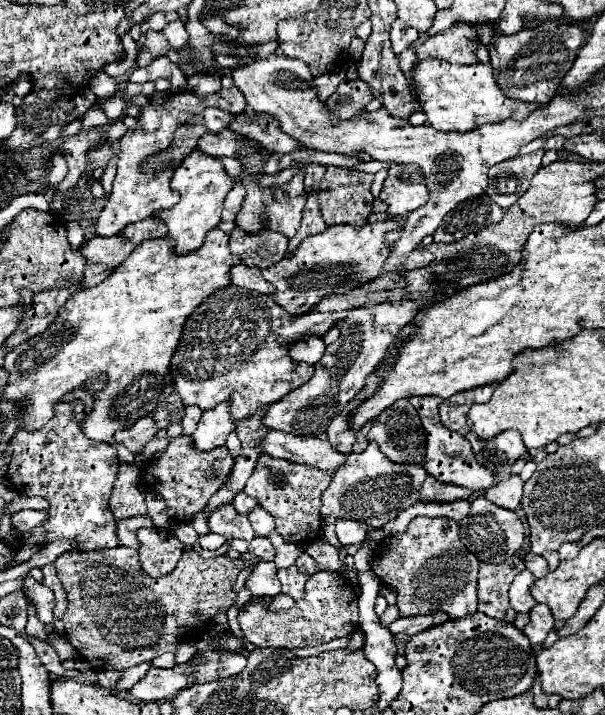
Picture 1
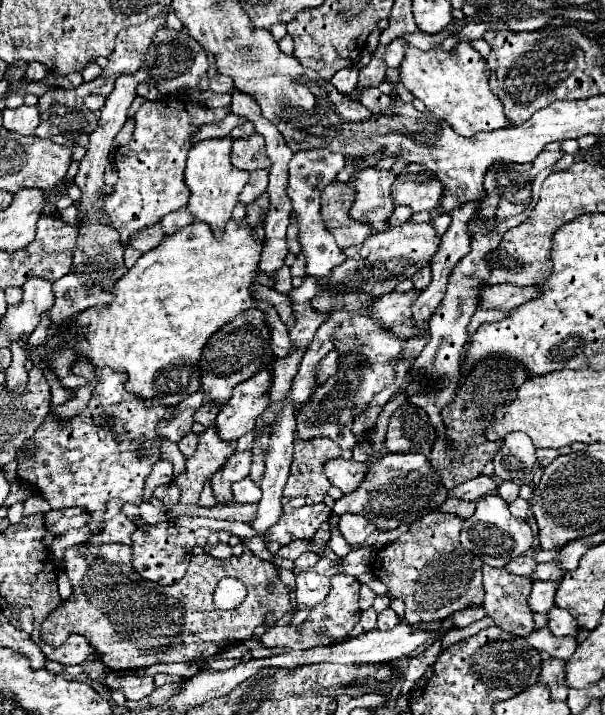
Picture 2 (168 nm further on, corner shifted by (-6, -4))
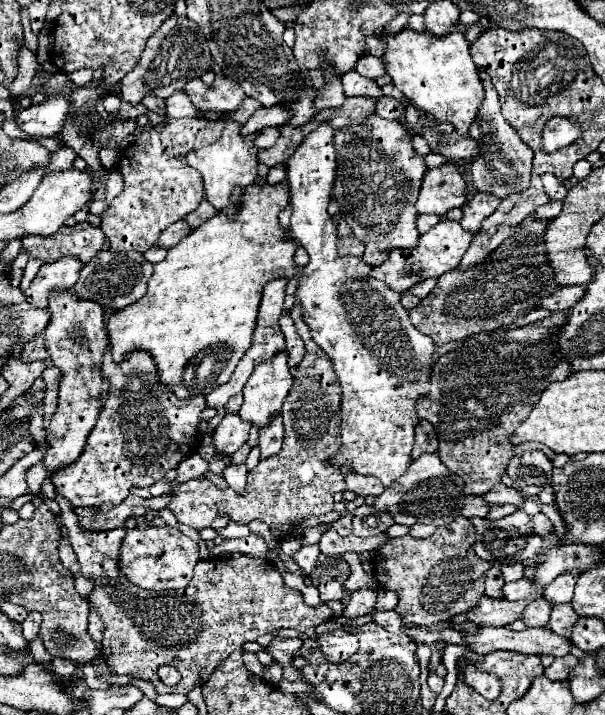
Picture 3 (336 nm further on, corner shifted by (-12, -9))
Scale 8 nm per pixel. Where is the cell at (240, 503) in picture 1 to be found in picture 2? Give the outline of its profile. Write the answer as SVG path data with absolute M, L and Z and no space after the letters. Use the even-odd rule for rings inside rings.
M250 477L236 481L232 485L232 493L234 493L234 501L242 503L242 505L252 505L252 503L258 503L258 499L260 499L260 487L254 485Z

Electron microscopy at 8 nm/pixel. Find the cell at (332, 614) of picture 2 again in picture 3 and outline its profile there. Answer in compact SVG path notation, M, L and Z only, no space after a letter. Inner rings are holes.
M356 590L356 592L350 594L344 616L346 618L358 618L358 616L370 614L374 610L374 602L376 602L374 590Z

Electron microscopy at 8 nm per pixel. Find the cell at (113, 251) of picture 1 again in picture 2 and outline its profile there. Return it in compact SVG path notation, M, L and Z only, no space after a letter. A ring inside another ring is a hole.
M154 225L146 231L138 231L138 235L134 235L134 239L130 239L128 247L130 249L138 249L140 253L146 253L150 249L154 249L160 241L164 239L164 231L160 225Z

